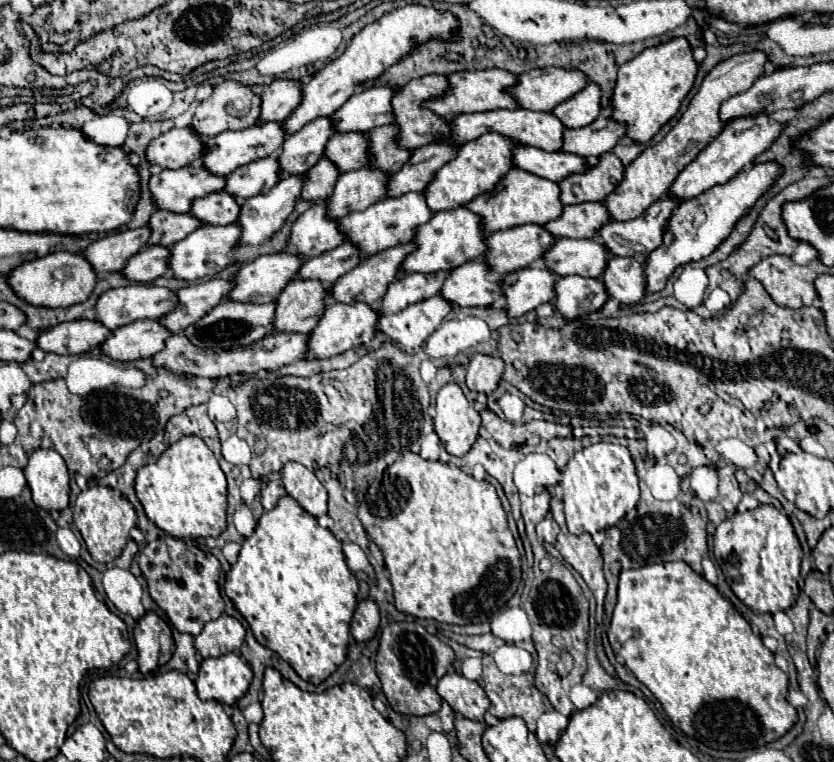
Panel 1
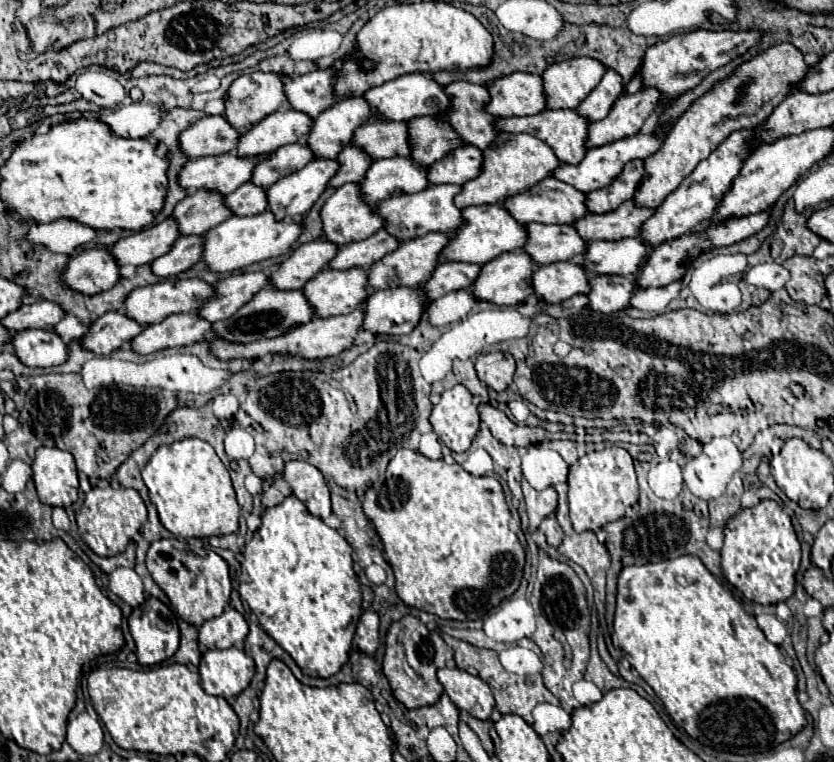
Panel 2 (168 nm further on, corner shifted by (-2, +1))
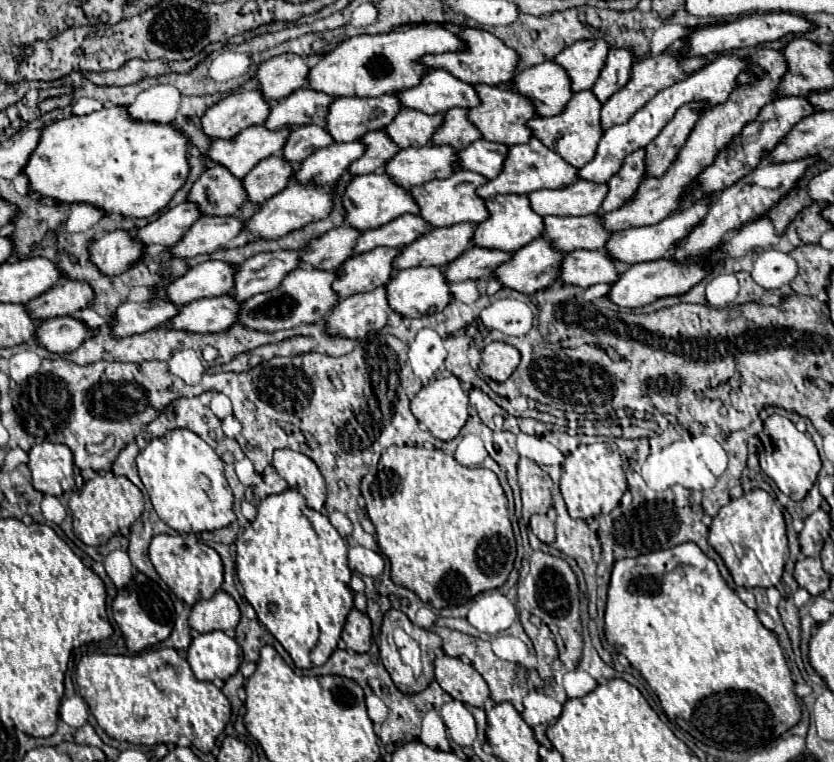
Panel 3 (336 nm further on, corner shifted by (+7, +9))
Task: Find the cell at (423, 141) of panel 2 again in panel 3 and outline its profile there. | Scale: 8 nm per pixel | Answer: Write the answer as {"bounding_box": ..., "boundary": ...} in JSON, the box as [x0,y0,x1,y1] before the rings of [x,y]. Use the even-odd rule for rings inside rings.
{"bounding_box":[431,108,481,150],"boundary":[[[451,108],[443,114],[443,122],[435,130],[431,144],[435,144],[435,146],[447,144],[455,150],[461,150],[479,138],[481,138],[479,130],[467,120],[467,110],[465,108]]]}

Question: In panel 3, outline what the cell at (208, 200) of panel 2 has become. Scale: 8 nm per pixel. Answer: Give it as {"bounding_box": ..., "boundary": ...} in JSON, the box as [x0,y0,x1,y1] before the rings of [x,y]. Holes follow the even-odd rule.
{"bounding_box":[187,166,245,216],"boundary":[[[213,166],[213,168],[207,168],[199,176],[199,180],[191,186],[187,200],[193,202],[197,210],[205,216],[233,216],[245,202],[245,190],[241,190],[239,178],[233,178],[223,166]]]}

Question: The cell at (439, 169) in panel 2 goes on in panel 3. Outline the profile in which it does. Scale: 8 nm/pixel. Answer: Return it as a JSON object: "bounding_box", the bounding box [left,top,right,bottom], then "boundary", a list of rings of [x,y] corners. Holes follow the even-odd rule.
{"bounding_box":[457,140,505,178],"boundary":[[[477,140],[463,150],[457,150],[457,168],[477,172],[485,178],[495,178],[505,160],[505,144],[495,144],[487,140]]]}

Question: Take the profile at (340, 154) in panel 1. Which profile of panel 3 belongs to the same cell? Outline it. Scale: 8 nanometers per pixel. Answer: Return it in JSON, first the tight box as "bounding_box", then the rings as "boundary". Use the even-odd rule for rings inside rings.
{"bounding_box":[383,108,441,148],"boundary":[[[401,108],[399,114],[393,118],[391,124],[383,128],[383,132],[399,146],[399,148],[409,148],[409,146],[425,146],[437,126],[441,124],[441,114],[421,114],[419,110],[405,110]]]}

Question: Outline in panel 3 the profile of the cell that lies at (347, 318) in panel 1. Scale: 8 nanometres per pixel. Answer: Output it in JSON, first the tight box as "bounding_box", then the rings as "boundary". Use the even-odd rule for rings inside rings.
{"bounding_box":[387,266,451,318],"boundary":[[[417,266],[417,268],[399,270],[391,274],[391,280],[387,282],[387,300],[393,312],[405,318],[421,318],[421,316],[443,310],[451,298],[449,298],[449,284],[445,282],[441,268]]]}

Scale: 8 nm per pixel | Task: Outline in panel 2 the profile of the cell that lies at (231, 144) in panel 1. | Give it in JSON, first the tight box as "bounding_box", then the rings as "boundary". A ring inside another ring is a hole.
{"bounding_box":[238,108,314,156],"boundary":[[[282,108],[270,116],[266,116],[262,122],[254,124],[250,130],[246,130],[238,144],[240,156],[258,156],[278,150],[280,146],[300,142],[304,144],[310,126],[314,120],[308,114],[302,114],[294,108]]]}

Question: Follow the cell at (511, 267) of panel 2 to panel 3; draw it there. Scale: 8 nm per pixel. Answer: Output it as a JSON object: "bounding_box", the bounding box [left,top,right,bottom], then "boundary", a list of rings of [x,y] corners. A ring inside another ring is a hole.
{"bounding_box":[493,238,561,294],"boundary":[[[537,238],[515,250],[509,260],[501,262],[493,270],[493,274],[505,288],[533,294],[557,280],[559,264],[561,252],[553,250],[549,240]]]}

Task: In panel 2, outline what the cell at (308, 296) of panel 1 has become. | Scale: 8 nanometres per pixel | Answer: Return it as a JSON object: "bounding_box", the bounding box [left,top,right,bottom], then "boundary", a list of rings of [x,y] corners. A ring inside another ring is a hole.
{"bounding_box":[304,268,370,318],"boundary":[[[364,268],[322,270],[304,286],[304,294],[320,318],[350,314],[370,296],[368,272]]]}

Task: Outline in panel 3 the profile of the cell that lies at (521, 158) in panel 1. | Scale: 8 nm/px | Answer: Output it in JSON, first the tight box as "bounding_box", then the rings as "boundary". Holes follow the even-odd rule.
{"bounding_box":[577,56,761,184],"boundary":[[[721,56],[715,62],[709,62],[703,68],[699,68],[697,72],[689,74],[685,80],[679,80],[673,86],[661,90],[641,110],[637,110],[637,114],[627,124],[611,126],[609,130],[605,130],[603,138],[599,140],[595,158],[591,162],[587,162],[583,168],[579,168],[577,170],[577,176],[581,180],[587,180],[587,182],[605,184],[621,168],[621,162],[625,160],[627,154],[631,154],[633,150],[645,148],[653,138],[657,138],[661,134],[661,130],[665,128],[665,124],[673,120],[673,116],[675,116],[675,112],[677,112],[679,106],[683,106],[685,102],[693,102],[693,100],[703,100],[705,102],[705,108],[709,108],[713,104],[725,102],[727,96],[729,96],[729,92],[735,88],[735,78],[737,78],[737,74],[741,70],[751,70],[751,72],[755,72],[755,74],[761,76],[761,70],[759,68],[753,68],[753,66],[747,66],[747,62],[743,58]]]}

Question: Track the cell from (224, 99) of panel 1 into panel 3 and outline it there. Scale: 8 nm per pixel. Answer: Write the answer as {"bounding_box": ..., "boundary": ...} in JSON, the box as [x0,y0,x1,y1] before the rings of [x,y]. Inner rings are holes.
{"bounding_box":[255,54,307,102],"boundary":[[[281,54],[261,62],[255,70],[255,80],[267,102],[277,102],[291,92],[307,86],[307,64],[297,54]]]}

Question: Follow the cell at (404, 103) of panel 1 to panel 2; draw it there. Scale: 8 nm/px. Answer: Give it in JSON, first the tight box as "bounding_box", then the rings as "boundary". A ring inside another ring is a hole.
{"bounding_box":[442,82,500,150],"boundary":[[[454,82],[446,86],[446,92],[452,98],[452,106],[442,118],[452,124],[466,144],[482,150],[490,146],[500,130],[496,128],[498,118],[486,112],[486,104],[490,102],[488,88],[470,82]]]}

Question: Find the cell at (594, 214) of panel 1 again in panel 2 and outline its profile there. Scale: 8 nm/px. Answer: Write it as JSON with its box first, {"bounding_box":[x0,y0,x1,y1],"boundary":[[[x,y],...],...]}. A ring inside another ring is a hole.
{"bounding_box":[574,200,654,242],"boundary":[[[634,200],[624,202],[610,214],[586,214],[574,226],[586,242],[592,240],[620,240],[640,234],[642,224],[654,214],[654,208],[634,206]]]}

